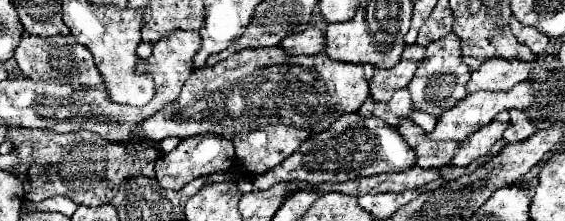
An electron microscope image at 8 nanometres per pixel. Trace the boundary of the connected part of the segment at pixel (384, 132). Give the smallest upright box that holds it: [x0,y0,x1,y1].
[251,113,415,191]

